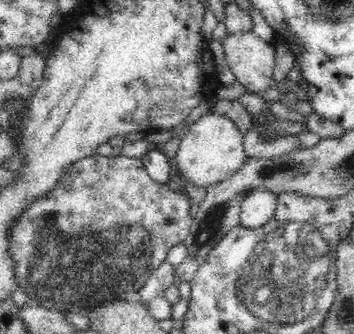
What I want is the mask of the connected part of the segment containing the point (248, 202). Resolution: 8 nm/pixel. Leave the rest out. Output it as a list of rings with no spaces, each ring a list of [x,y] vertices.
[[[266,188],[248,192],[241,203],[240,226],[259,228],[268,223],[277,208],[278,196]]]

